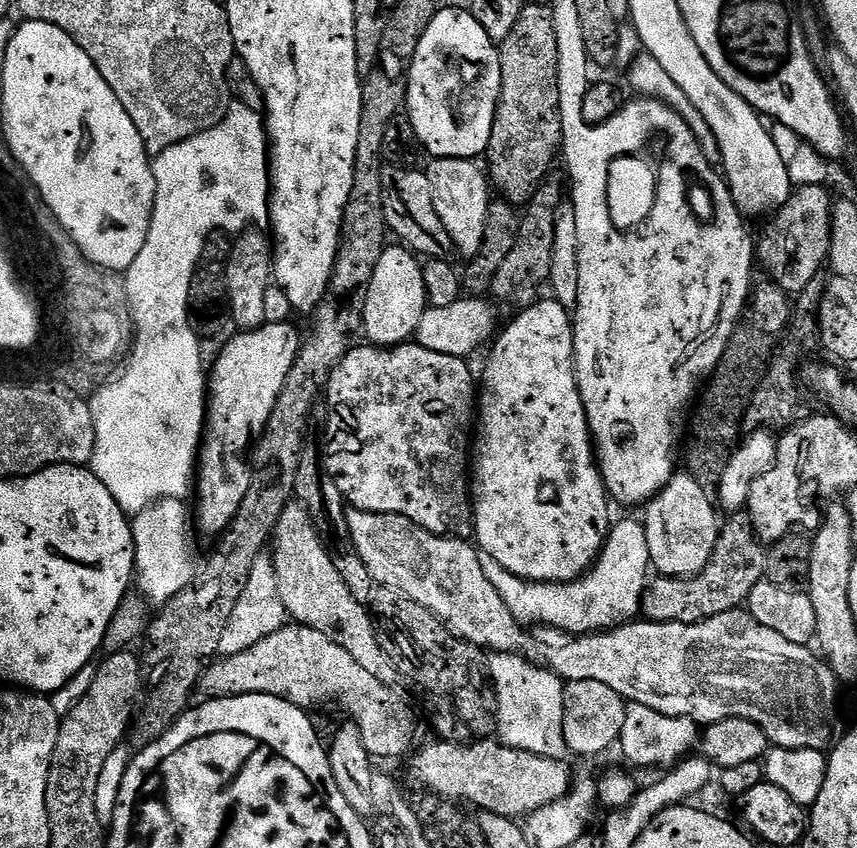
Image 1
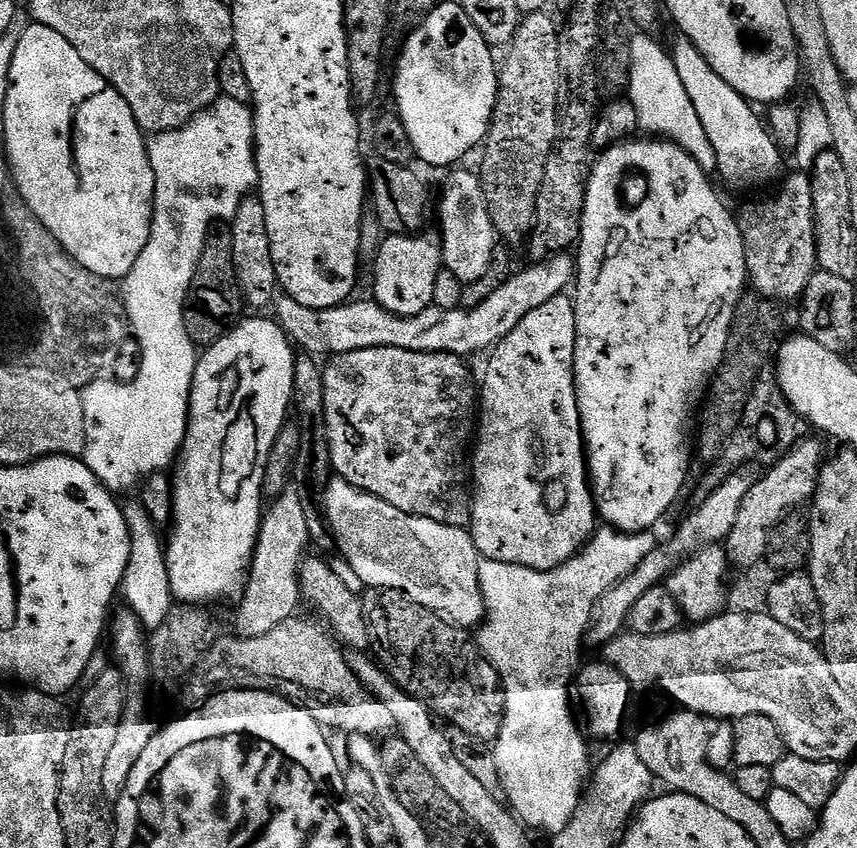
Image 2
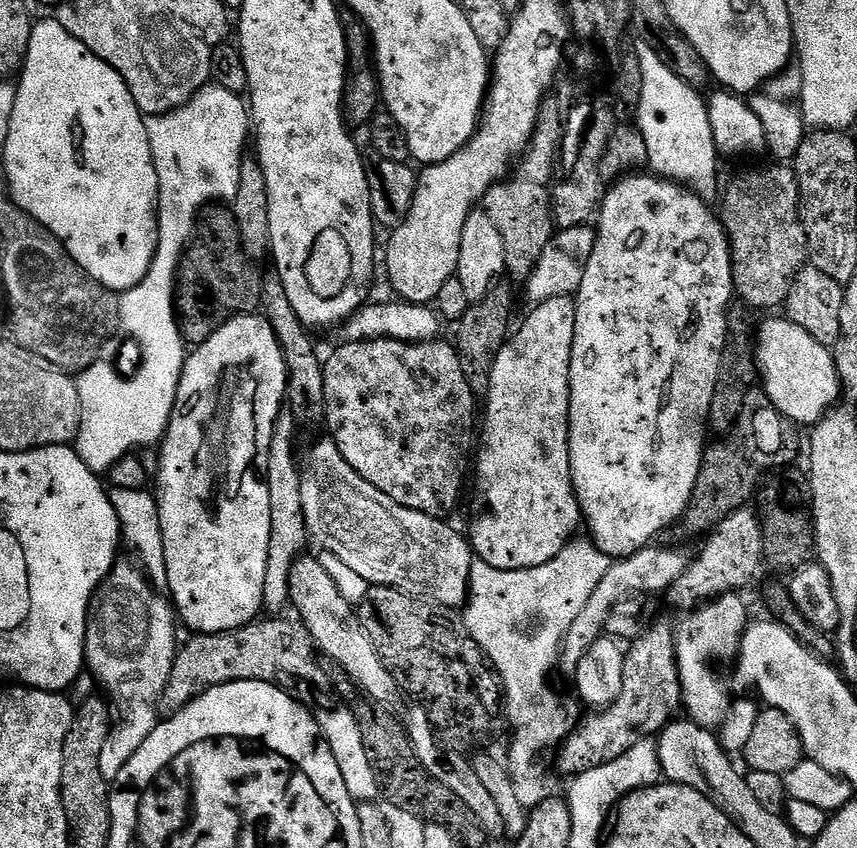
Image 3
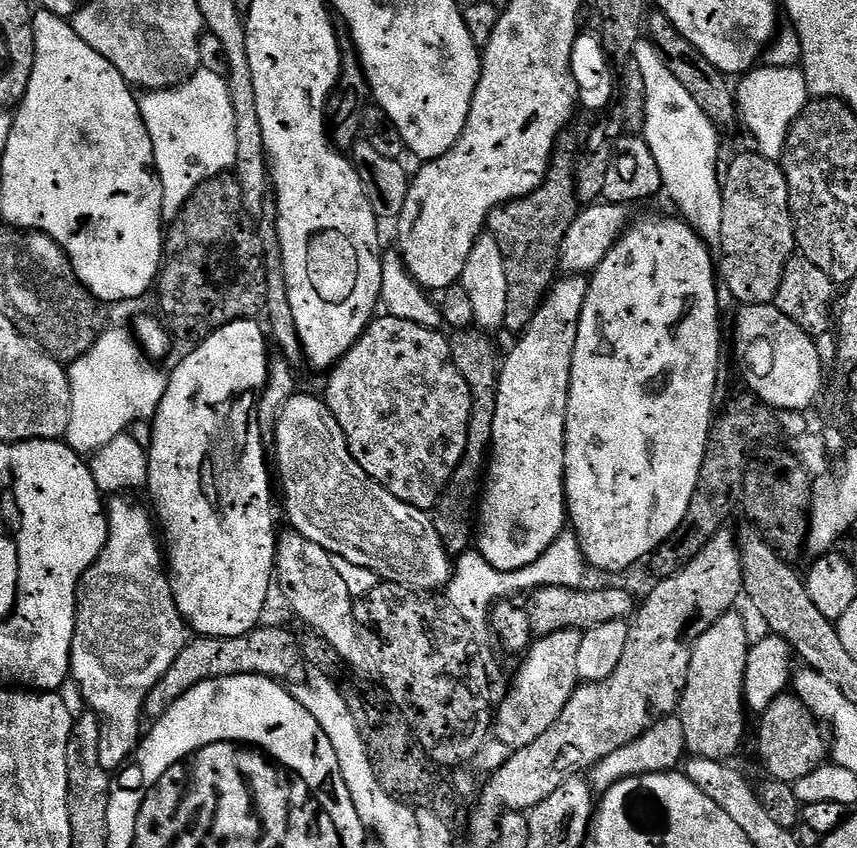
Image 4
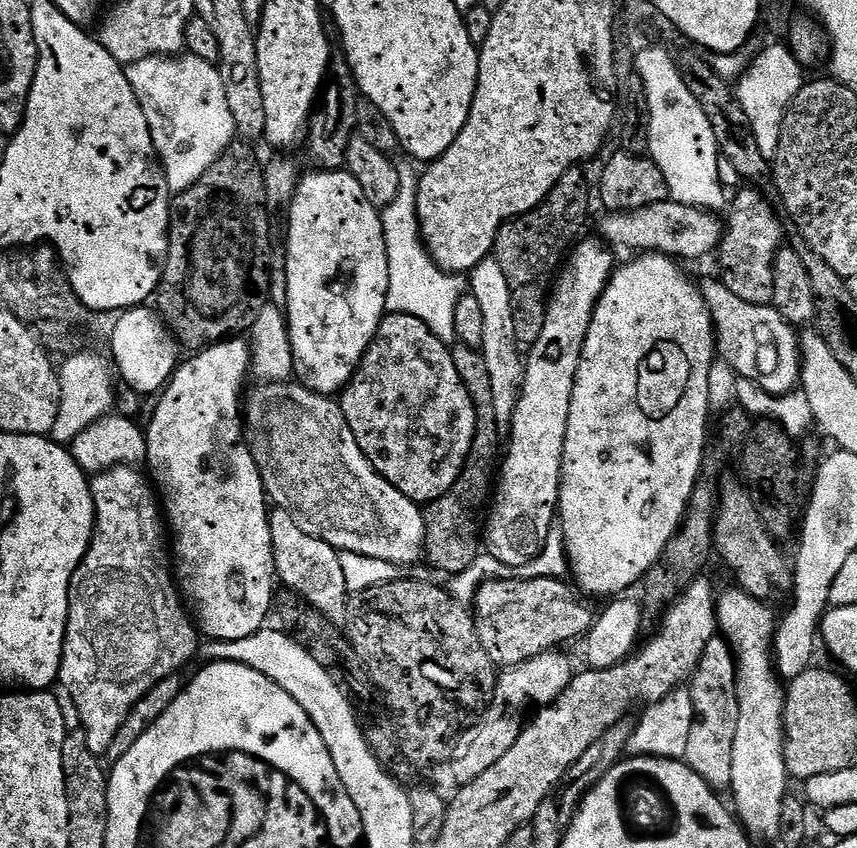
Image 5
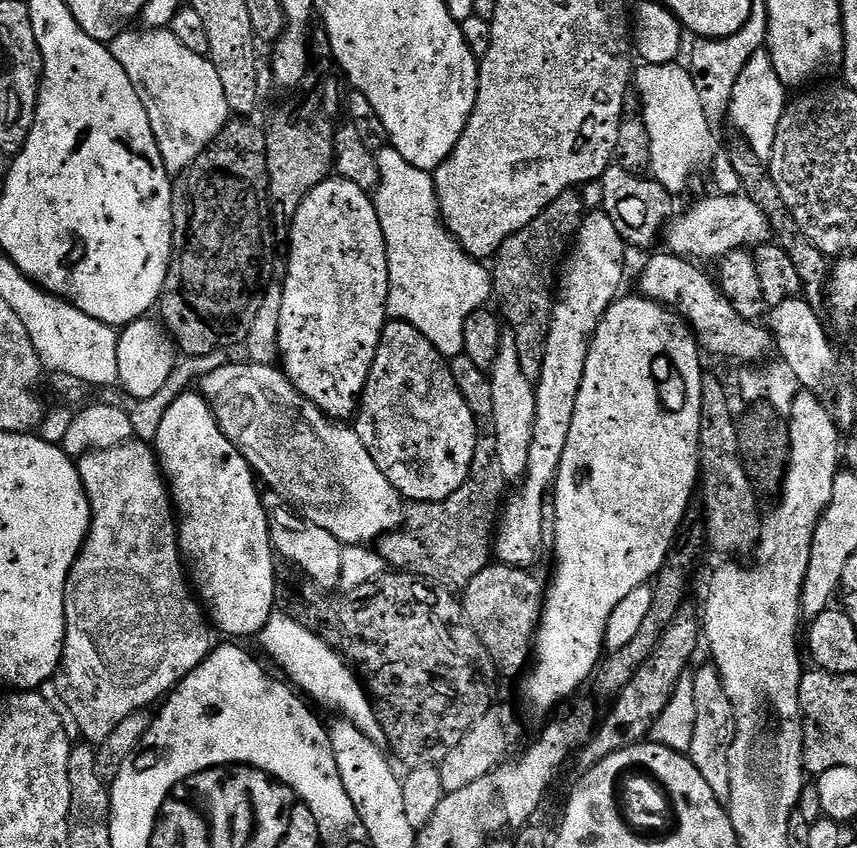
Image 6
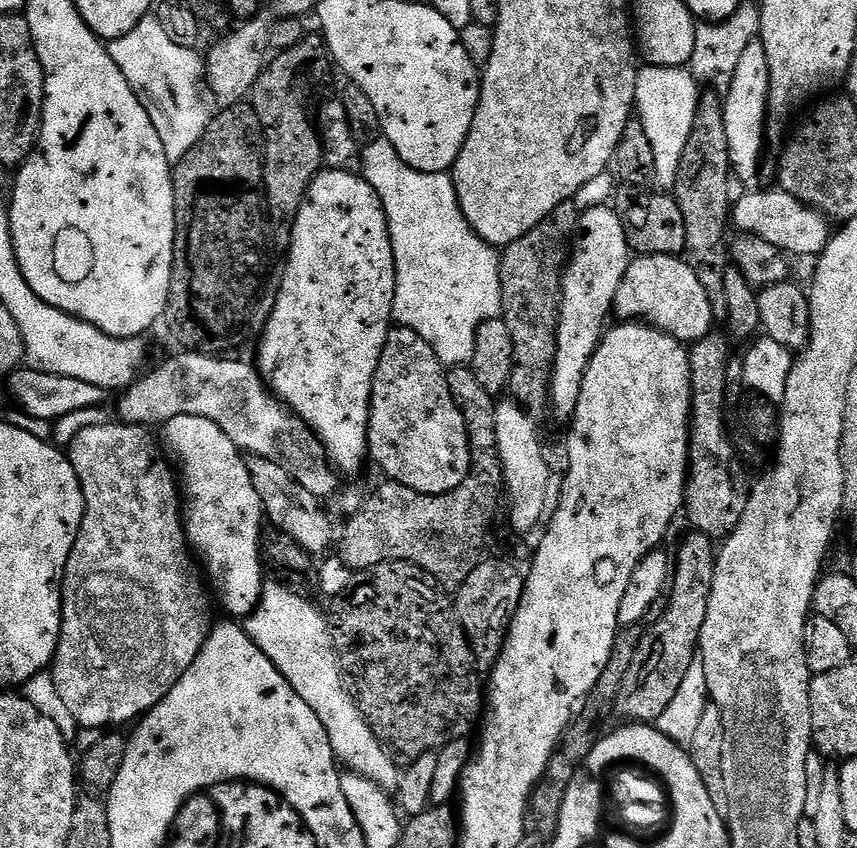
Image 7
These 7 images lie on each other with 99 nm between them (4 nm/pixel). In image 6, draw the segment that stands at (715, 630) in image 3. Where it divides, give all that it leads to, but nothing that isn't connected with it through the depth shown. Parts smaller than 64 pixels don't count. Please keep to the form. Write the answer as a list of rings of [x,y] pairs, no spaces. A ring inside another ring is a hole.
[[[705,662],[694,672],[694,706],[697,715],[694,718],[694,739],[690,741],[690,750],[686,753],[688,759],[698,766],[698,774],[706,778],[710,790],[714,790],[714,798],[727,805],[730,798],[730,746],[736,733],[734,706],[730,706],[730,698],[726,698],[726,686],[722,686],[720,671],[715,664]]]

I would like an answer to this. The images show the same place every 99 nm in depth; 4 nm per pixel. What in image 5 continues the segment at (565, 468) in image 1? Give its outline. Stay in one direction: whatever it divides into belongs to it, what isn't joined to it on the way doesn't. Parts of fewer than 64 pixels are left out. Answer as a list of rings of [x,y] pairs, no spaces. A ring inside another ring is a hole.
[[[581,239],[569,251],[553,285],[552,291],[548,297],[548,309],[546,310],[546,322],[542,326],[542,334],[538,334],[538,342],[527,353],[526,363],[524,366],[524,384],[520,387],[520,397],[518,398],[518,406],[512,415],[510,425],[510,433],[512,432],[512,445],[507,445],[506,451],[502,456],[502,463],[498,468],[498,483],[494,488],[494,495],[490,500],[490,511],[486,516],[486,527],[482,532],[482,540],[486,545],[487,555],[498,558],[498,562],[502,562],[511,568],[521,568],[526,566],[534,558],[538,558],[538,554],[548,544],[548,535],[550,530],[558,520],[558,505],[560,503],[560,467],[562,466],[562,454],[564,453],[564,439],[566,438],[566,430],[568,429],[568,419],[570,418],[570,402],[574,394],[574,382],[578,374],[578,362],[582,358],[582,346],[586,342],[586,334],[590,330],[590,322],[594,318],[594,310],[598,306],[598,302],[602,298],[602,294],[608,289],[608,282],[612,279],[614,271],[614,263],[612,264],[613,249],[607,243],[596,240]]]

